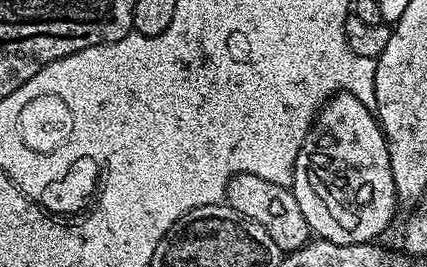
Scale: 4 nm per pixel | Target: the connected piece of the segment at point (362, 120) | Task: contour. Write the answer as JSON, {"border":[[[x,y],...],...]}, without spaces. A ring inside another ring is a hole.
{"border":[[[339,92],[319,110],[307,141],[297,154],[290,190],[305,214],[312,233],[320,240],[338,244],[370,244],[380,239],[379,235],[391,224],[397,201],[393,186],[393,170],[389,166],[387,139],[379,127],[376,113],[368,105],[348,92]]]}

